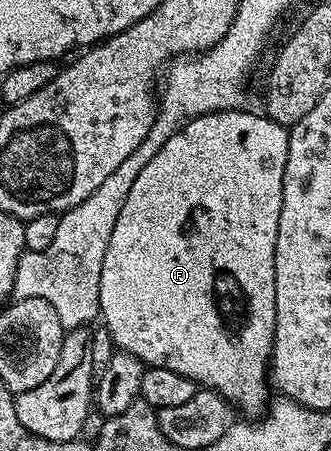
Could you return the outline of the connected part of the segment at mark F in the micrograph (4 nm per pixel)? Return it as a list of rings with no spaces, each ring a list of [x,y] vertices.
[[[229,110],[227,112],[211,112],[205,116],[196,116],[193,120],[187,121],[175,134],[173,134],[165,144],[160,147],[158,154],[150,158],[134,180],[134,186],[130,188],[130,194],[126,196],[126,203],[122,206],[122,214],[118,214],[118,222],[114,224],[114,234],[110,234],[110,246],[106,246],[106,258],[102,260],[102,282],[100,283],[100,316],[102,317],[102,327],[109,331],[110,338],[115,347],[133,356],[135,360],[140,360],[145,366],[150,368],[165,368],[174,370],[174,374],[182,374],[190,378],[197,386],[217,392],[223,396],[229,404],[238,406],[245,412],[245,417],[256,418],[269,407],[268,388],[270,392],[270,357],[272,355],[272,344],[275,342],[276,334],[276,299],[274,298],[274,246],[278,242],[278,218],[282,214],[282,188],[284,182],[284,171],[286,170],[286,160],[288,154],[288,133],[289,129],[283,128],[278,122],[271,120],[266,114],[260,116],[256,112],[249,110]]]

